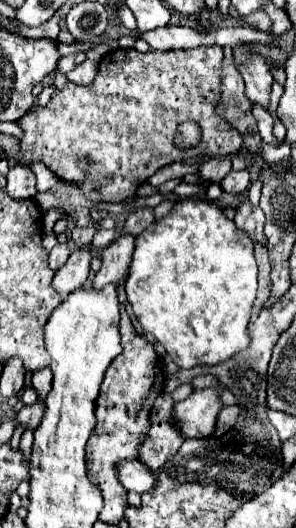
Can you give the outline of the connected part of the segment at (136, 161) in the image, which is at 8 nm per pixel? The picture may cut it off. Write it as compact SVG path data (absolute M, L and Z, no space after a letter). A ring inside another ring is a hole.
M220 46L148 52L138 52L136 48L118 48L108 52L102 58L98 74L90 86L76 86L68 82L60 92L52 96L48 106L34 106L18 120L24 130L24 136L20 138L22 162L28 164L34 160L42 160L58 178L82 182L84 170L78 166L78 162L80 154L88 154L88 172L102 184L100 192L104 196L104 202L124 202L132 198L136 186L144 184L158 168L166 164L188 160L194 156L234 156L242 148L242 136L228 120L224 120L216 112L222 90L222 60L224 52ZM182 122L196 122L200 126L202 138L198 146L182 150L174 144L178 126Z

